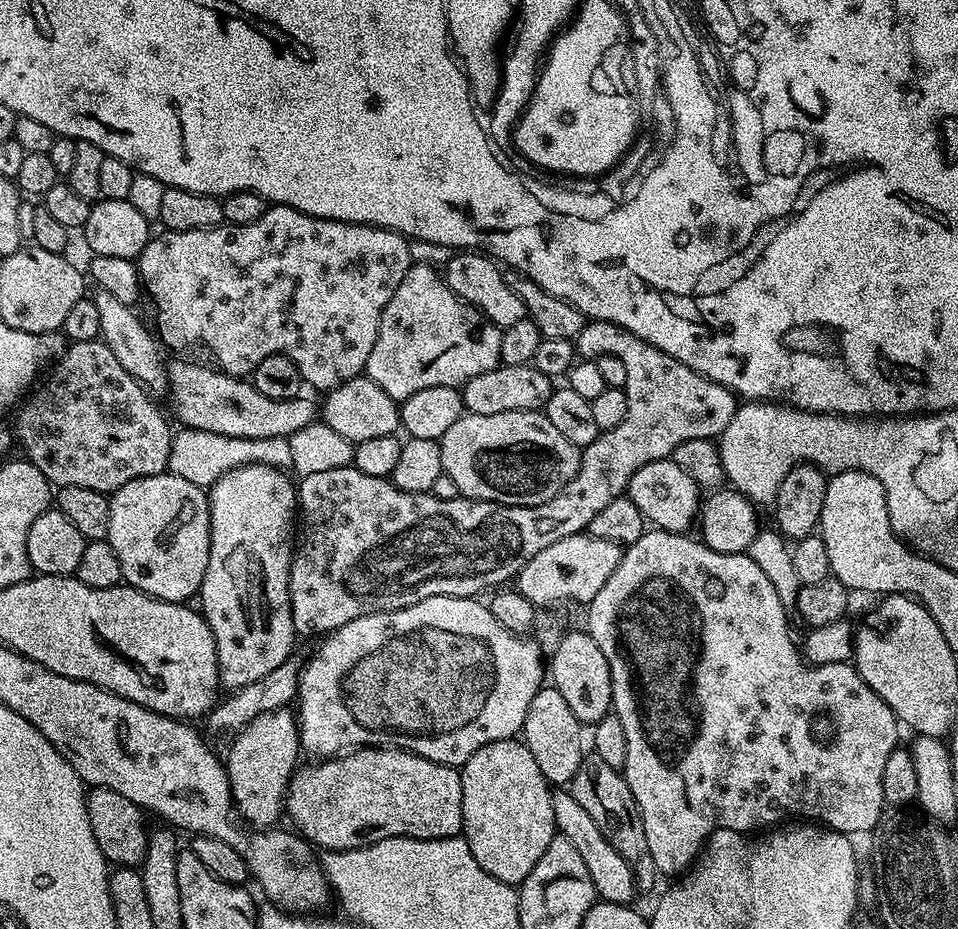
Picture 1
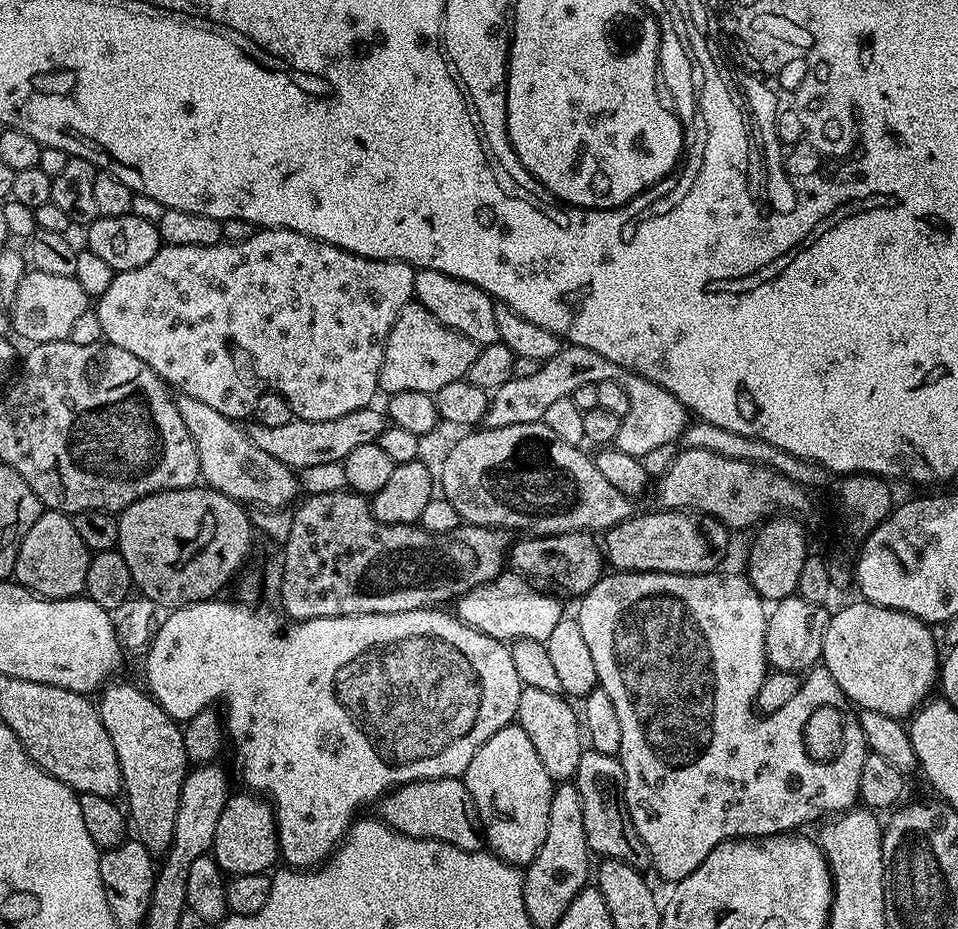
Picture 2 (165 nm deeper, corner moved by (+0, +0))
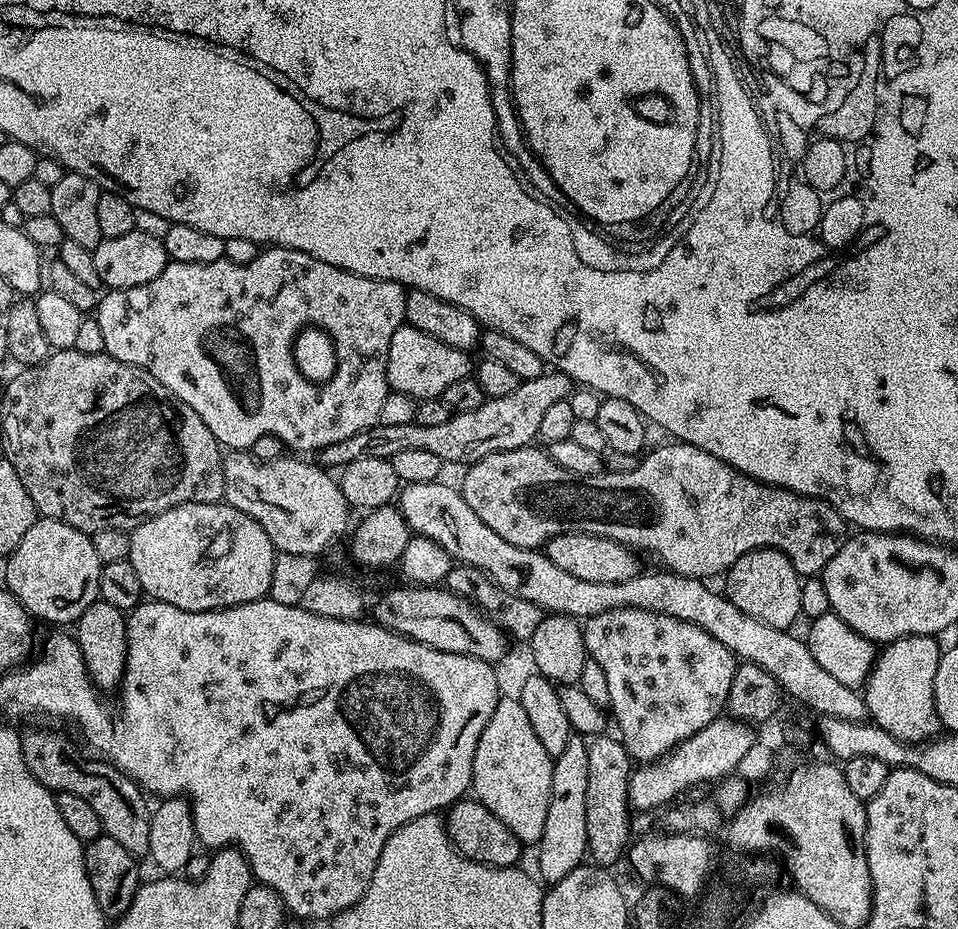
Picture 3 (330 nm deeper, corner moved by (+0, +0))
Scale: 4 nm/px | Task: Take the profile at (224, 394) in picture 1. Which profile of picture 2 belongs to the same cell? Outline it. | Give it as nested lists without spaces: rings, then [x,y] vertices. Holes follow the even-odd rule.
[[[369,406],[362,410],[354,410],[350,414],[342,414],[342,418],[334,418],[328,422],[310,422],[309,420],[297,420],[293,418],[286,422],[286,426],[262,426],[253,423],[250,435],[258,450],[266,450],[270,458],[278,458],[293,470],[303,470],[310,466],[322,466],[322,462],[343,462],[355,450],[363,444],[375,444],[378,437],[386,427],[386,416],[376,406]]]

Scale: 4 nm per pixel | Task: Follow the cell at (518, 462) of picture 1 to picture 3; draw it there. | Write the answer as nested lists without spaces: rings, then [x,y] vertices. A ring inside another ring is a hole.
[[[668,443],[672,444],[649,451],[641,459],[638,470],[630,470],[630,474],[605,471],[598,476],[575,476],[562,470],[543,447],[537,446],[481,456],[469,463],[472,465],[464,476],[462,491],[466,506],[470,506],[494,534],[514,546],[539,549],[563,532],[589,532],[636,550],[645,548],[660,559],[661,569],[703,581],[707,581],[708,576],[727,573],[742,554],[759,548],[773,548],[786,554],[801,578],[816,578],[848,541],[850,525],[827,499],[800,496],[786,488],[758,482],[693,444]]]

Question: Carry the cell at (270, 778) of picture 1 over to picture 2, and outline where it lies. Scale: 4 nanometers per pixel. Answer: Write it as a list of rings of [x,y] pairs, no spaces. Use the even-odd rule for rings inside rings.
[[[248,790],[229,795],[226,806],[222,810],[222,818],[218,818],[218,830],[214,830],[214,842],[210,853],[221,872],[229,877],[242,874],[258,874],[268,872],[275,860],[280,856],[280,839],[276,833],[276,813],[273,812],[271,803],[263,795],[253,794]]]

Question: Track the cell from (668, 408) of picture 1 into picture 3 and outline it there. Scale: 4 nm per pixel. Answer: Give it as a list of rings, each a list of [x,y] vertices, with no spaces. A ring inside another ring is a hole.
[[[545,371],[544,375],[538,378],[521,382],[514,394],[485,399],[484,404],[478,406],[478,410],[457,412],[439,426],[424,426],[424,432],[420,432],[420,444],[424,444],[424,450],[430,450],[430,454],[441,458],[479,458],[495,452],[529,447],[539,437],[546,409],[561,400],[560,383],[565,383],[565,380],[565,376],[560,372]]]

